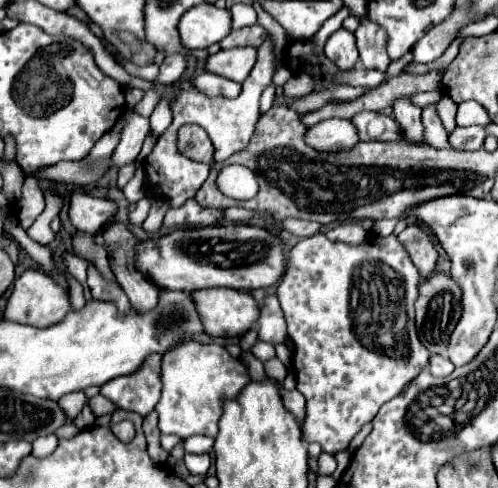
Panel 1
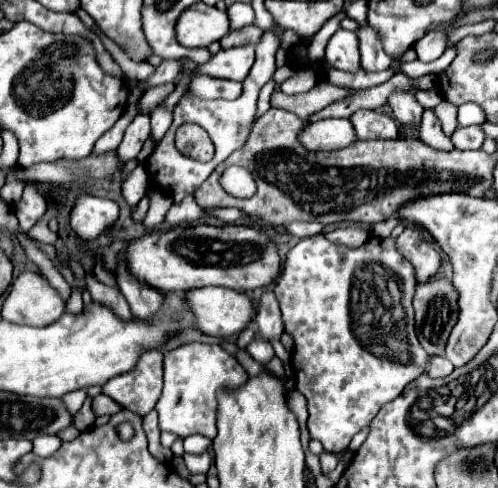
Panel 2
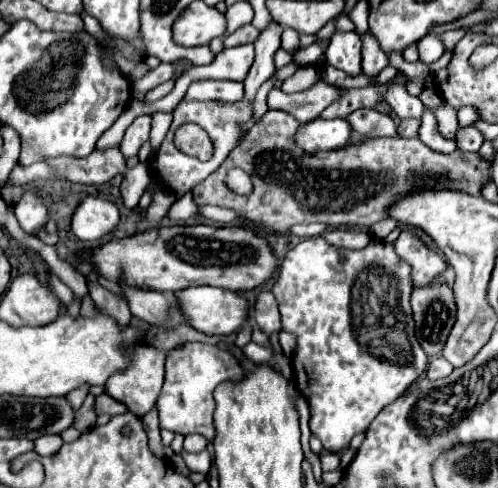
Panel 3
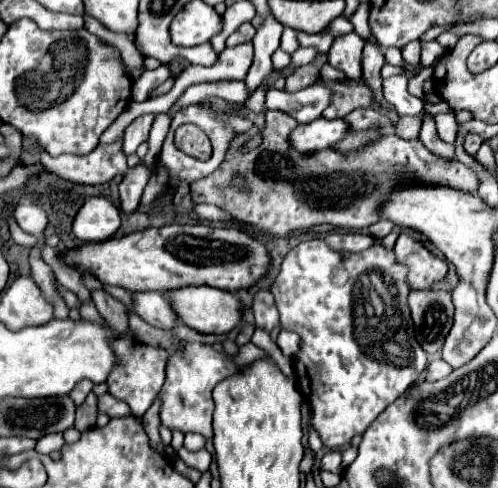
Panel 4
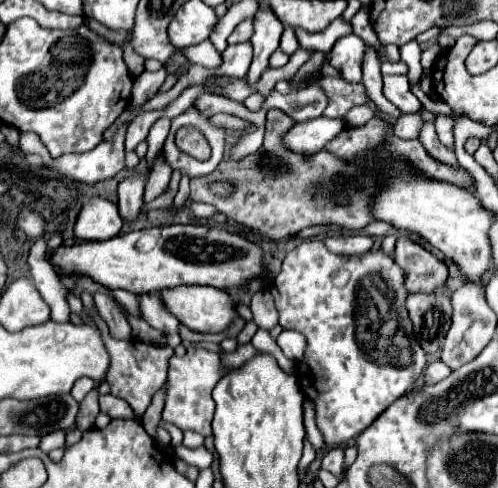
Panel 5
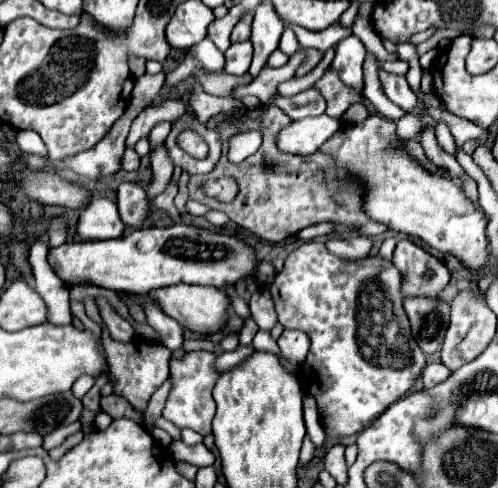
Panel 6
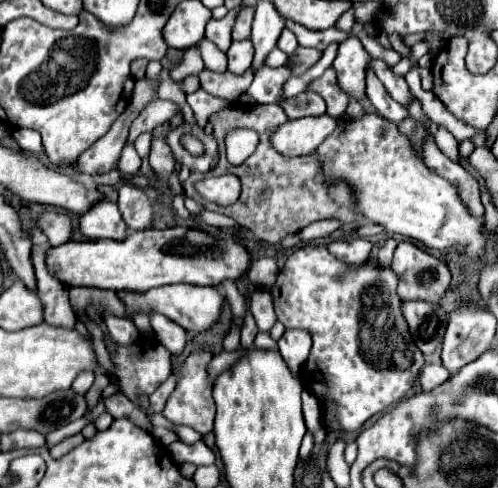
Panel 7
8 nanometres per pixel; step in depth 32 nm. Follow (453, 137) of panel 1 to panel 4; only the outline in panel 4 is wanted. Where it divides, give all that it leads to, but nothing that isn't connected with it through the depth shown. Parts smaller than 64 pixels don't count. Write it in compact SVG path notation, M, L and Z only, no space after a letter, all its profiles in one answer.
M468 132L466 136L464 136L464 150L468 152L468 154L476 154L478 152L478 148L480 148L480 144L482 144L482 138L478 136L478 134L474 134L474 132Z

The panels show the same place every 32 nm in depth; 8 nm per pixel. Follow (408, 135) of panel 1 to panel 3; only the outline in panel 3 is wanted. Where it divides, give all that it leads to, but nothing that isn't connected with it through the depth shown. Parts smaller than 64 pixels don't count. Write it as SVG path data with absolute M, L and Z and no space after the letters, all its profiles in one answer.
M394 82L390 84L390 90L386 94L386 102L390 104L392 112L404 120L404 118L420 118L422 112L424 112L424 106L422 102L416 98L416 96L410 96L406 92L406 86L404 82Z

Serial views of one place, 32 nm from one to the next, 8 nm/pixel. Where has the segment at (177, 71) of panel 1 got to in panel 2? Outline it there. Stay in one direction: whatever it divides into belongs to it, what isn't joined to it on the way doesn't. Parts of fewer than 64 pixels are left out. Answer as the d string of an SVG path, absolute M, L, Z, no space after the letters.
M164 60L158 66L156 74L152 78L144 80L144 86L140 86L140 88L144 90L146 86L158 86L158 84L166 84L166 82L176 82L180 72L182 72L182 60Z

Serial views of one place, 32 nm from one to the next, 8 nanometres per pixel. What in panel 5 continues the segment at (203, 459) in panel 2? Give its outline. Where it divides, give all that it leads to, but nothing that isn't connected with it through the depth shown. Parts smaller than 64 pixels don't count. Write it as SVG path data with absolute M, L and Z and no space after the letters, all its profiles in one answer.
M178 446L178 448L174 448L174 454L180 458L180 460L184 460L186 464L190 464L190 466L196 466L196 468L200 468L200 470L204 470L204 468L208 468L210 464L212 464L212 454L202 446L202 448L196 448L196 450L190 450L190 448L186 448L186 446Z

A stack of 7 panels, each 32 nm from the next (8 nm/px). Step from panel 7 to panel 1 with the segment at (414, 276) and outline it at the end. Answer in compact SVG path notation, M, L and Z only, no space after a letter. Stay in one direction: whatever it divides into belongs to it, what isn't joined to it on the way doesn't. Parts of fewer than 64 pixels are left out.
M410 224L404 232L398 234L398 238L404 244L404 248L408 250L410 258L416 264L416 268L420 270L420 274L424 278L428 278L434 272L436 258L438 258L438 252L434 250L434 244L428 238L428 234L418 224Z

